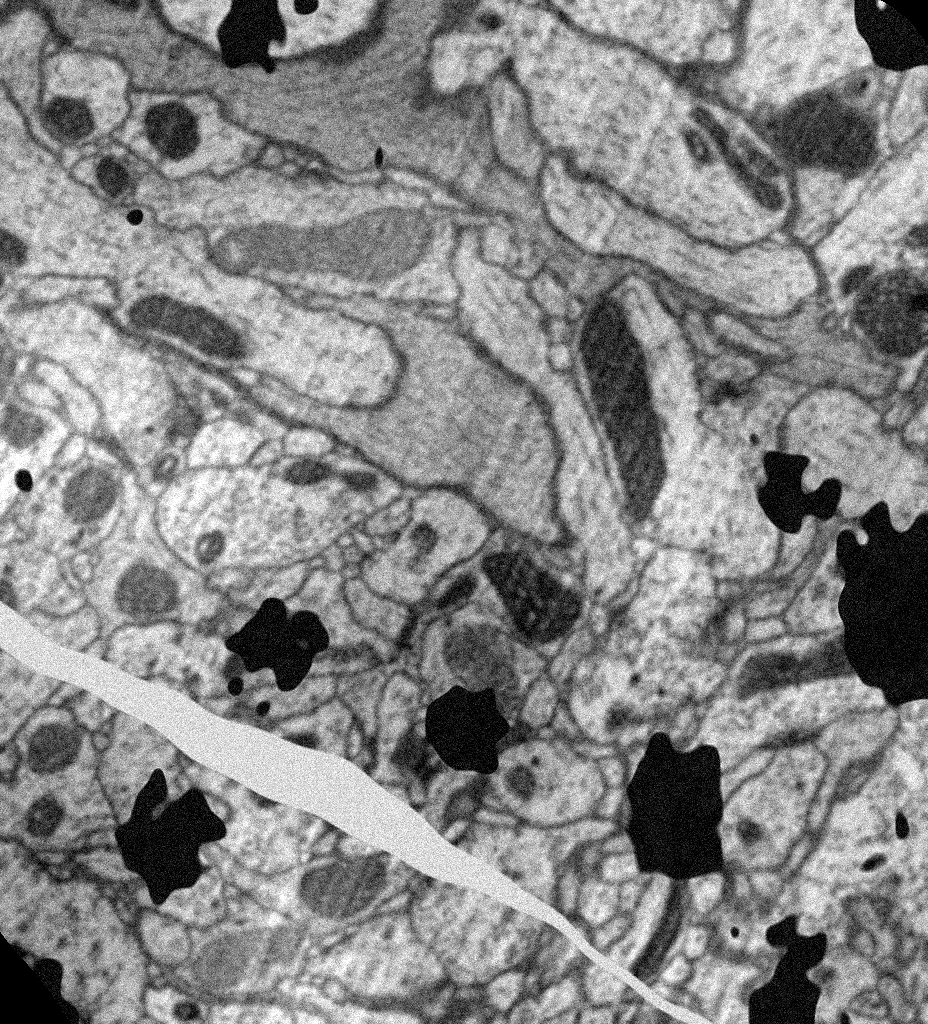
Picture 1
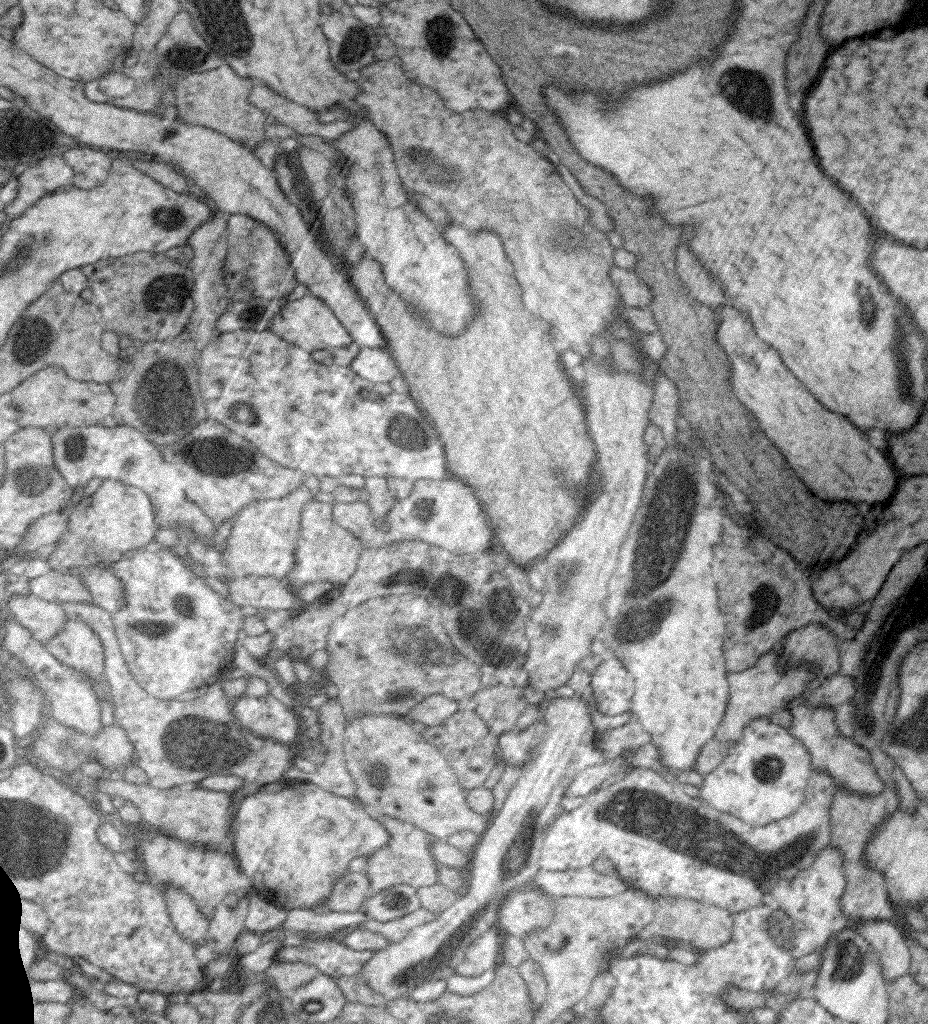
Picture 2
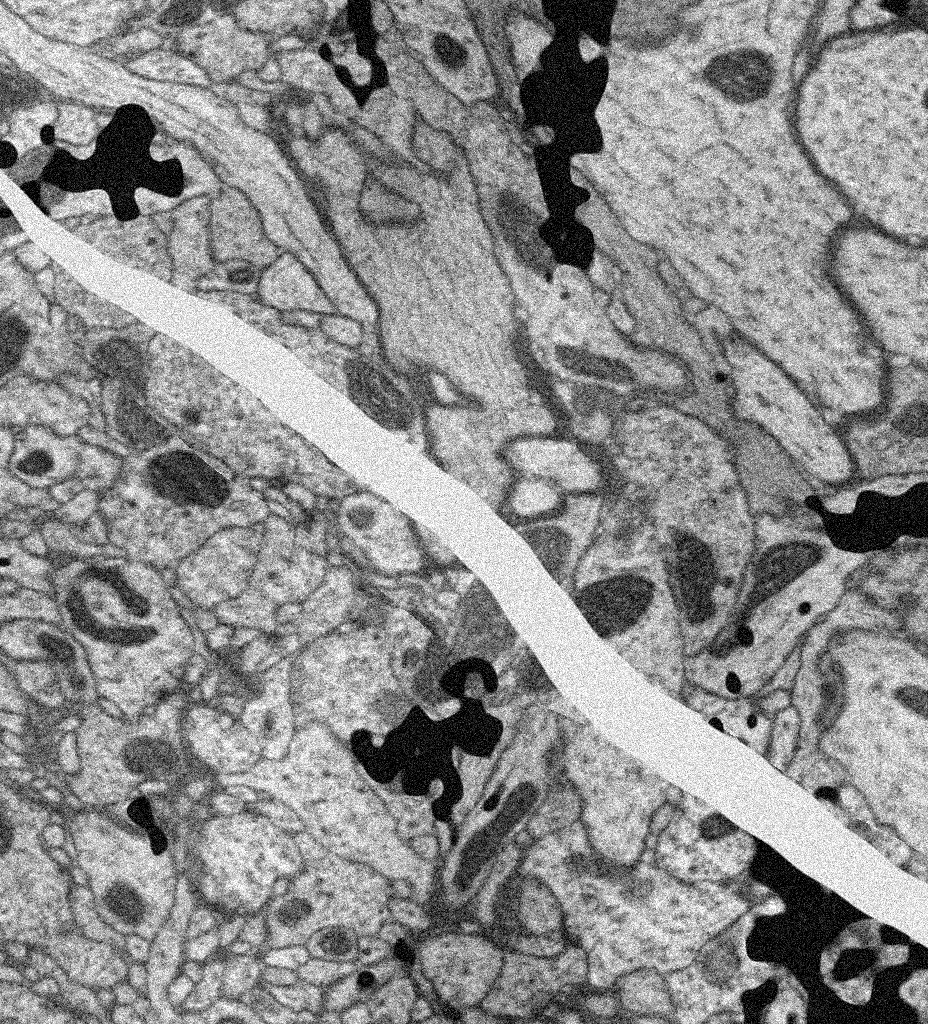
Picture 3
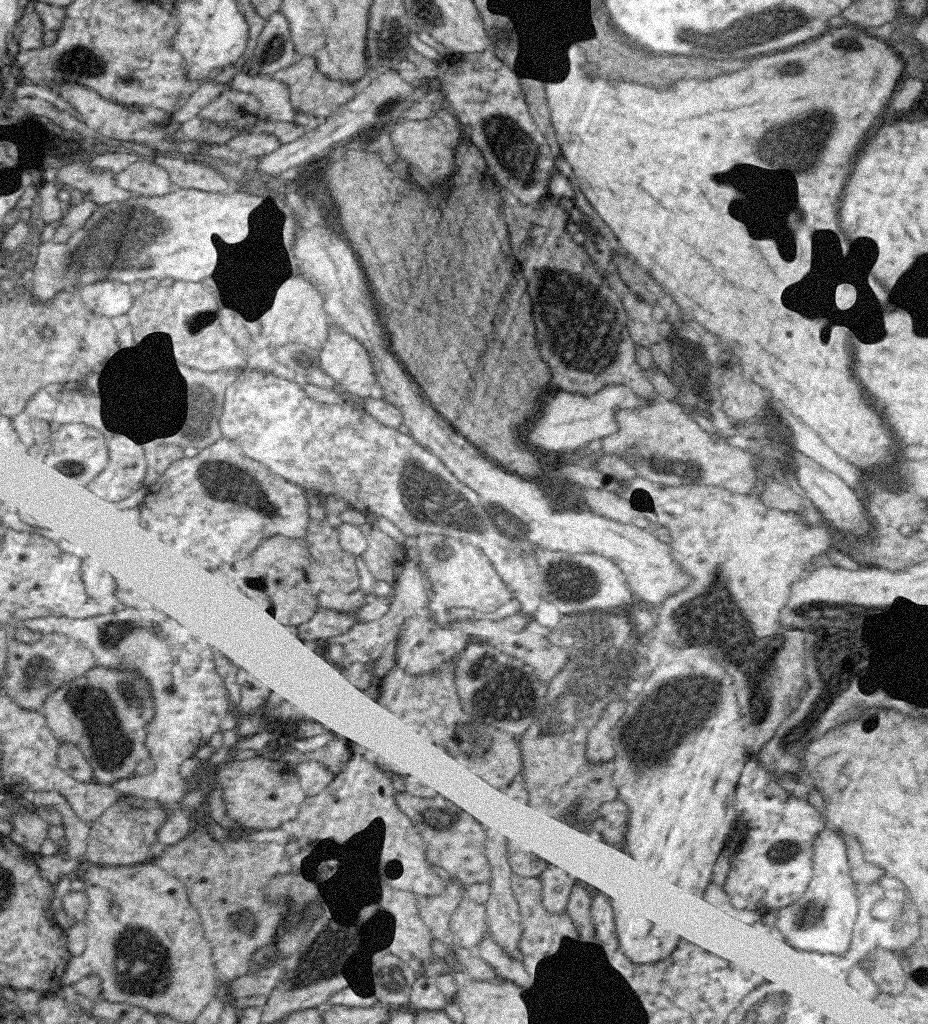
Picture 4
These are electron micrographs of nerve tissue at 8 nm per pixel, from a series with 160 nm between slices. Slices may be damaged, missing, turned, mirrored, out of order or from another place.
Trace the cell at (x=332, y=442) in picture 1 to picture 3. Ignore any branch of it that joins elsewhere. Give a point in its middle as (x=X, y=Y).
(x=346, y=331)

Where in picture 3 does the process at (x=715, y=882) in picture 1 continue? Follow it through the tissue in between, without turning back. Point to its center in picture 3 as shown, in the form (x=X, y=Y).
(x=392, y=1005)

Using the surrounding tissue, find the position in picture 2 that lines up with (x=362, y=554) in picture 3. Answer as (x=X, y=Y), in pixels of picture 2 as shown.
(x=433, y=538)

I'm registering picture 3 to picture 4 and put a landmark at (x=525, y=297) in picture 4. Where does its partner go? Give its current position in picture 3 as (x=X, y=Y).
(x=472, y=211)

